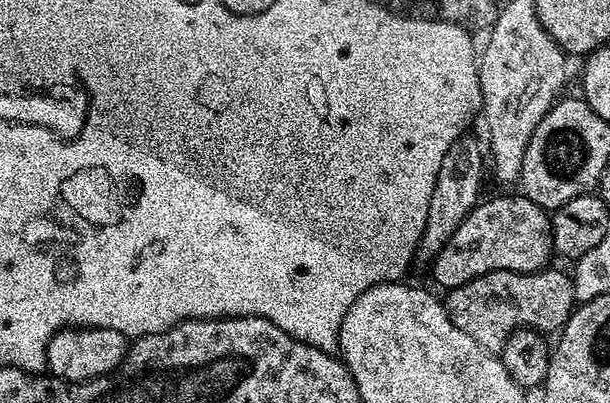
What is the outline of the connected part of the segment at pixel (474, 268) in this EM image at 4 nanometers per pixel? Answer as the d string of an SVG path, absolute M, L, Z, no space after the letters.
M521 194L483 199L468 213L464 222L460 222L456 234L448 238L446 245L434 257L435 282L442 290L449 290L489 272L543 271L551 263L550 256L555 255L550 217L547 209Z

